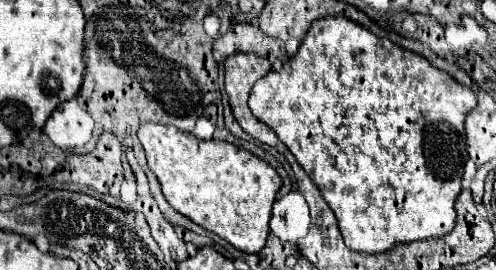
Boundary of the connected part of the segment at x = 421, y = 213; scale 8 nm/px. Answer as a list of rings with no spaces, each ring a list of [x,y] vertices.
[[[328,16],[328,18],[312,22],[306,38],[298,46],[298,52],[292,58],[288,58],[288,62],[284,62],[280,70],[270,70],[264,78],[260,78],[254,84],[248,98],[248,106],[260,122],[264,122],[266,126],[274,130],[274,134],[296,156],[298,164],[304,168],[310,180],[318,186],[322,198],[332,208],[338,220],[342,238],[350,250],[378,254],[378,252],[390,250],[394,244],[424,240],[432,236],[446,236],[452,230],[456,220],[454,200],[462,190],[460,180],[462,180],[464,164],[468,160],[466,138],[464,138],[464,118],[476,106],[476,96],[472,90],[458,84],[450,74],[436,70],[426,58],[420,58],[420,54],[412,54],[410,50],[392,43],[387,38],[376,38],[370,30],[348,20],[346,16]]]

